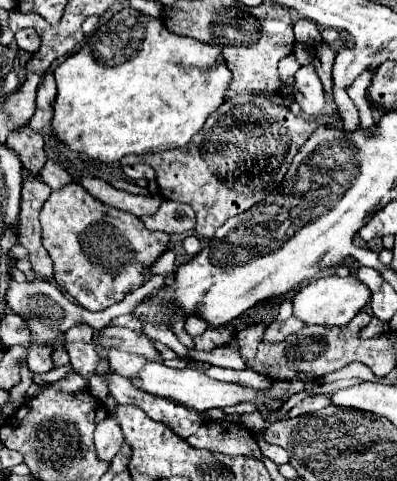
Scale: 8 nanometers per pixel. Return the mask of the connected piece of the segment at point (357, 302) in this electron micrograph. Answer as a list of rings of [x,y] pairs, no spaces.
[[[327,275],[311,281],[293,297],[293,315],[301,319],[305,325],[339,325],[349,323],[371,299],[371,291],[365,283],[361,283],[355,275],[339,277]]]

